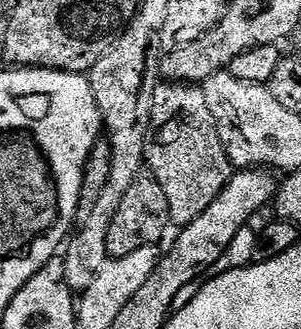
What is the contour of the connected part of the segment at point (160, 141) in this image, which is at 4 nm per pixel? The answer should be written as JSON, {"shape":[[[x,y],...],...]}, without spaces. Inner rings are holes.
{"shape":[[[174,82],[156,83],[155,93],[151,96],[151,121],[147,131],[145,164],[149,175],[157,178],[157,182],[161,182],[161,190],[165,190],[165,202],[169,202],[171,224],[175,226],[193,222],[193,218],[201,218],[201,214],[205,214],[217,194],[225,190],[233,175],[233,165],[217,134],[213,114],[209,114],[209,102],[205,102],[202,87]]]}

